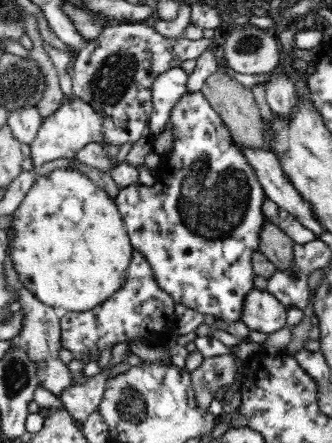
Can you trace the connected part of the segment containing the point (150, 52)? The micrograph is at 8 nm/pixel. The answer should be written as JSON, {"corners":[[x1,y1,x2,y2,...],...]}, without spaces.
{"corners":[[140,22,107,26,97,39,88,40,86,46,75,53,71,69,72,90,78,98,90,103,102,118,102,132,104,132,105,149,110,145,123,146,126,143,137,142,149,121,153,110,151,101,151,87,158,75,164,71,178,67,186,59,196,59,202,53,214,48,214,39,200,39,190,41,187,38,169,39,160,34,153,27]]}

